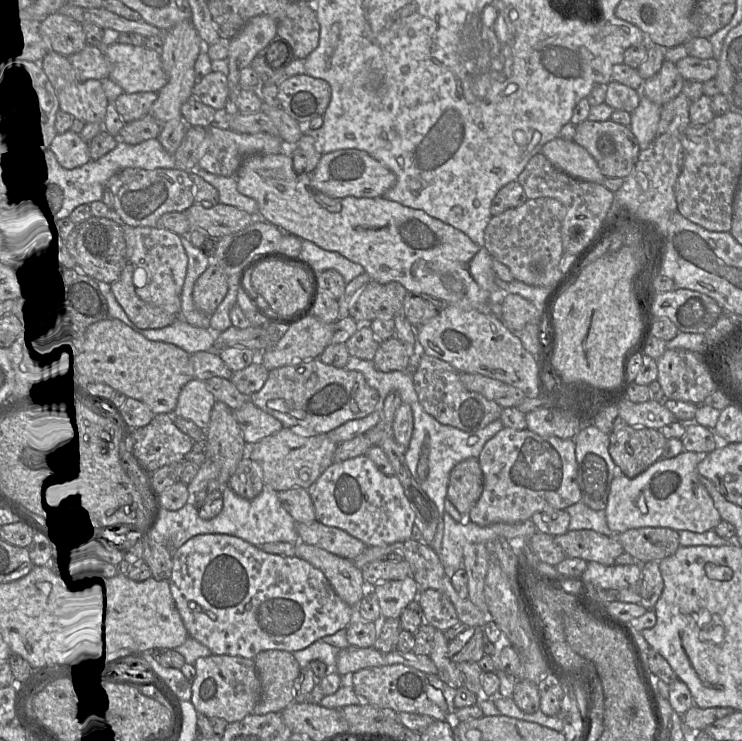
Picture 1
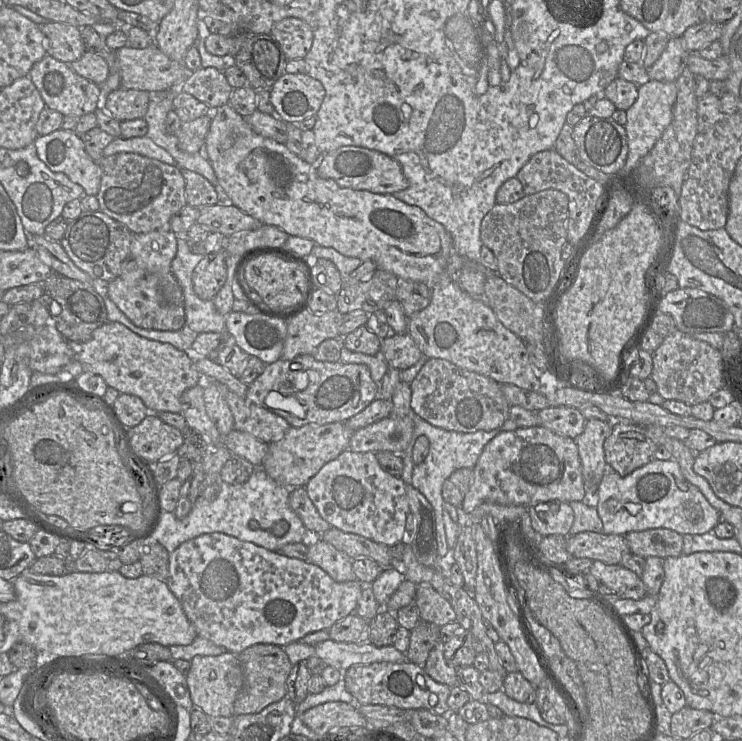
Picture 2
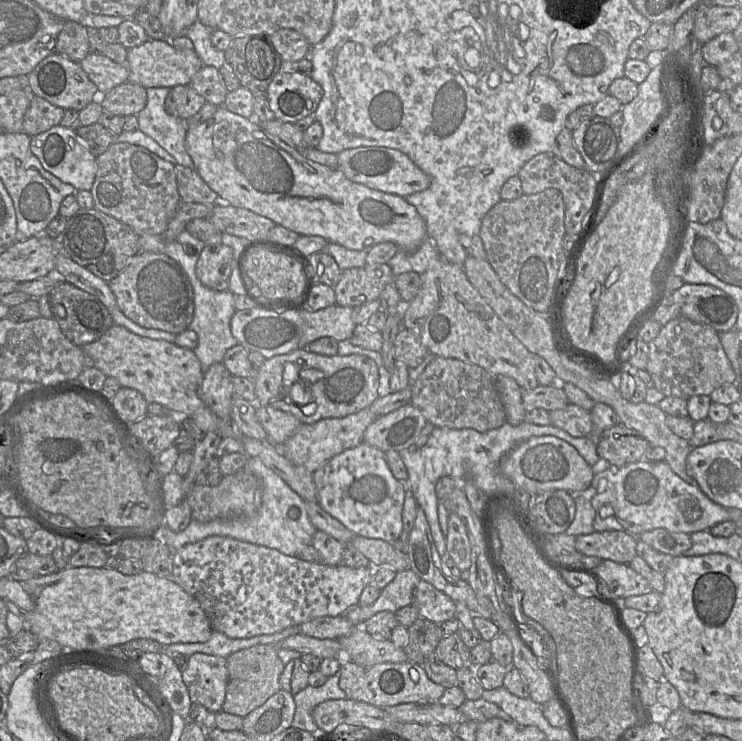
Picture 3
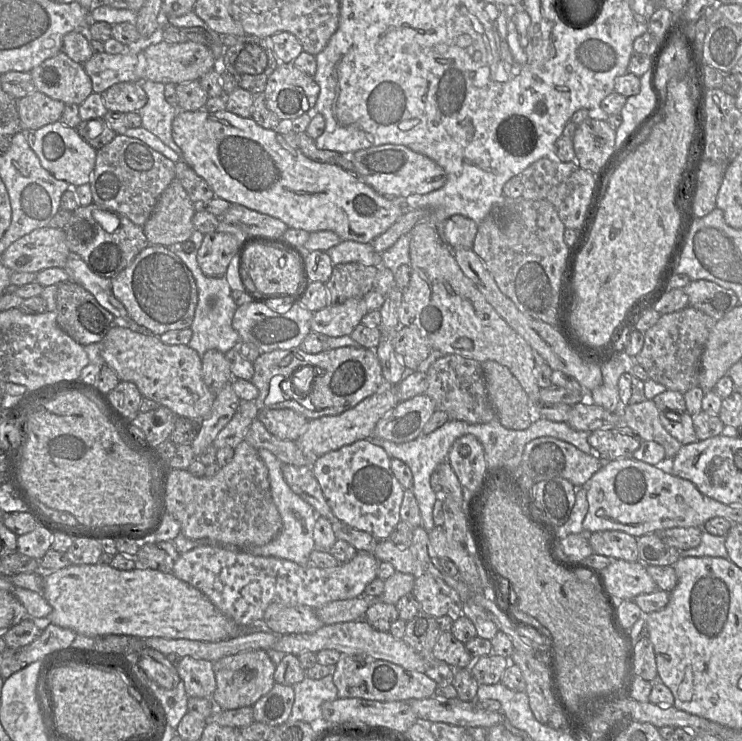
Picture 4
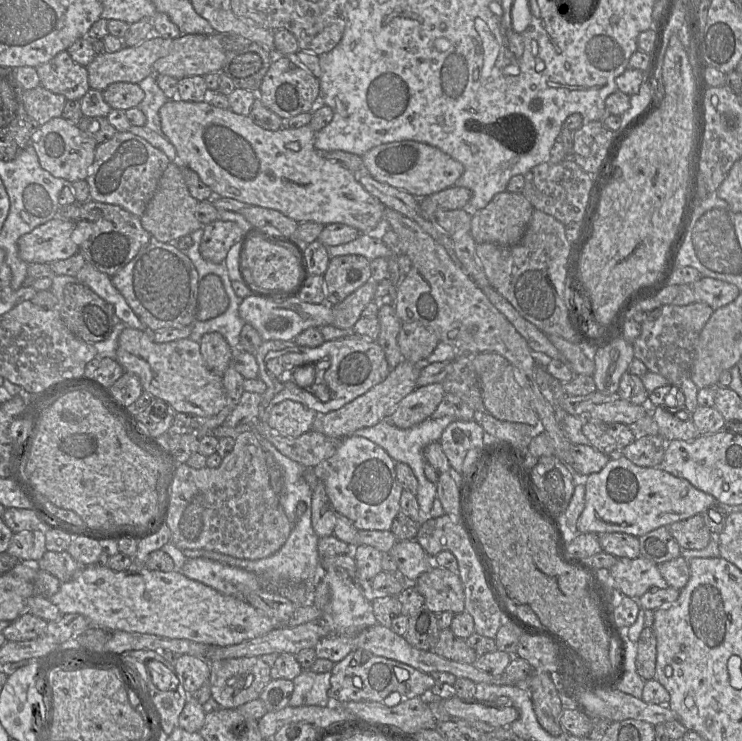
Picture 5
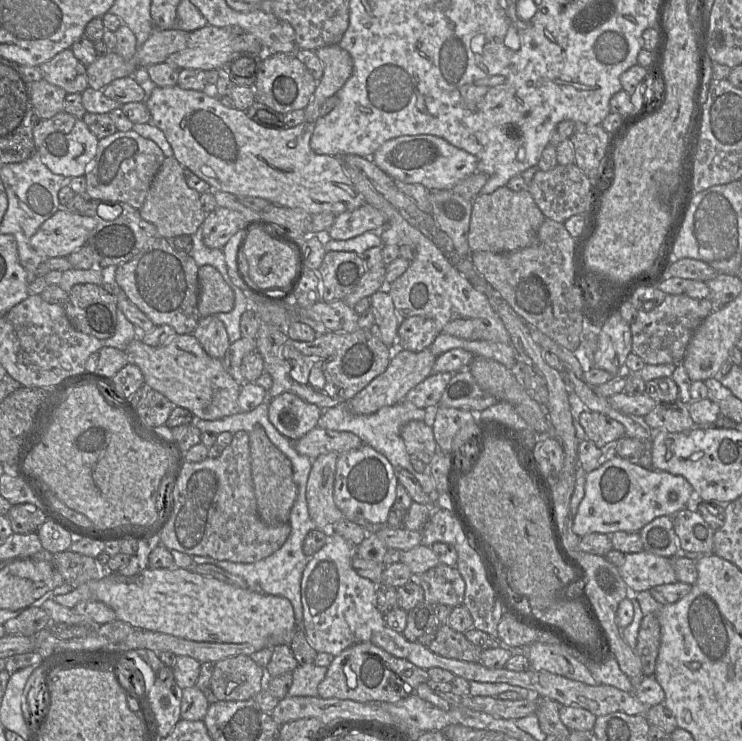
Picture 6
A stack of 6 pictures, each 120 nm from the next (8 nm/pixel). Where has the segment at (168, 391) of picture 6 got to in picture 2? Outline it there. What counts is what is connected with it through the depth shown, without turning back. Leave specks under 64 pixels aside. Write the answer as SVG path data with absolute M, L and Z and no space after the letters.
M107 322L95 329L89 341L76 346L77 359L84 372L101 376L109 387L119 393L139 397L149 412L181 413L181 396L189 388L203 381L202 375L195 367L194 360L182 350L168 343L161 343L141 337L119 322Z

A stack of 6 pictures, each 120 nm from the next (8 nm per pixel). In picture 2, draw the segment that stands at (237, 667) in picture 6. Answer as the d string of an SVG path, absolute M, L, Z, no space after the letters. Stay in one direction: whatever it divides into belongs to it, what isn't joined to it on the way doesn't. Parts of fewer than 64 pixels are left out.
M256 644L236 656L242 666L244 685L234 702L234 716L258 713L287 696L286 681L293 665L283 647L273 644Z

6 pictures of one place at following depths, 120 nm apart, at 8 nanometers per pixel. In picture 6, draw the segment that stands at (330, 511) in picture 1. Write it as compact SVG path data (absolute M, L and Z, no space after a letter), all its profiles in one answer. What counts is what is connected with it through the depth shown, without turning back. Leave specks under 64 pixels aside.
M363 444L356 450L340 454L336 464L334 502L350 521L365 520L373 524L385 524L396 501L398 484L395 467L381 453Z

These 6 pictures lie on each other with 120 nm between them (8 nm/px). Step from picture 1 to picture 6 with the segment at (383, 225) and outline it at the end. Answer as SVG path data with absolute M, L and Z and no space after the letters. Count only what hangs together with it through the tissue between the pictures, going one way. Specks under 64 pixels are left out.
M338 44L321 47L315 53L323 64L323 76L304 109L303 121L293 128L265 128L242 111L227 108L216 95L204 91L184 90L178 85L155 87L146 101L151 123L159 128L174 151L174 157L185 168L206 181L213 190L231 193L237 197L258 197L282 207L302 209L313 215L331 212L335 215L353 211L366 203L352 180L343 170L340 157L317 154L310 147L310 139L322 104L344 86L353 73L353 59Z

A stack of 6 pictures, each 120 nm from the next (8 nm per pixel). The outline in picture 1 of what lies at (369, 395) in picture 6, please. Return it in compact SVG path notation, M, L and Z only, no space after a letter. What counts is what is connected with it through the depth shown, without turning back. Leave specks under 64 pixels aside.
M301 426L283 427L277 433L248 445L247 457L259 465L264 484L275 491L293 487L308 489L334 462L337 445L327 434L308 433Z

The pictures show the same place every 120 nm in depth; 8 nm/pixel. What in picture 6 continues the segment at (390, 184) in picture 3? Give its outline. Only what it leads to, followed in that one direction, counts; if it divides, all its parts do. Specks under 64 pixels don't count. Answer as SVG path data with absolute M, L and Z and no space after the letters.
M434 135L399 136L386 141L371 157L393 180L418 183L430 190L451 190L476 172L477 158L445 139Z

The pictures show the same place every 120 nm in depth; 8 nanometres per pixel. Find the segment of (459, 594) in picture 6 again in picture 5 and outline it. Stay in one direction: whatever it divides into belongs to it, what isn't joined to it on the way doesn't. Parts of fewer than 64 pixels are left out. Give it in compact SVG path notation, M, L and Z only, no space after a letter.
M435 565L414 582L424 598L424 605L433 613L450 611L459 614L465 611L464 590L458 573Z

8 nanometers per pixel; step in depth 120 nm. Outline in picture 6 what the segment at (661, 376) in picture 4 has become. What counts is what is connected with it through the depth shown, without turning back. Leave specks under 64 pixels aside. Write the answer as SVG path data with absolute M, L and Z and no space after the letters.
M667 294L663 302L651 311L638 311L636 320L630 324L631 352L643 359L645 364L678 366L684 359L695 330L712 311L713 304L709 299L694 299L686 295Z

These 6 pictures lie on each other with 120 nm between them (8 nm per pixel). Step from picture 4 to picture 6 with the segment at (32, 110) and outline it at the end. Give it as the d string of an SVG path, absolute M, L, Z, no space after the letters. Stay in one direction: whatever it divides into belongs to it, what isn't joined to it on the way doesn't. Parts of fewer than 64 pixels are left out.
M41 79L30 83L30 98L34 110L41 120L47 120L64 111L66 92Z

